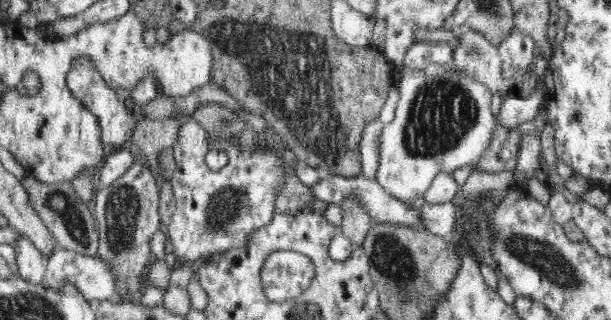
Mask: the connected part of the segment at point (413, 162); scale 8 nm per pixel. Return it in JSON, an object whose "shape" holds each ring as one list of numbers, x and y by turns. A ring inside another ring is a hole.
{"shape":[[438,69,436,75,401,70,395,116,383,126,379,139,375,179,396,200,409,202,424,196,440,171,451,173,474,165,487,150,492,132,500,126,500,117,491,112,491,91,461,70]]}

